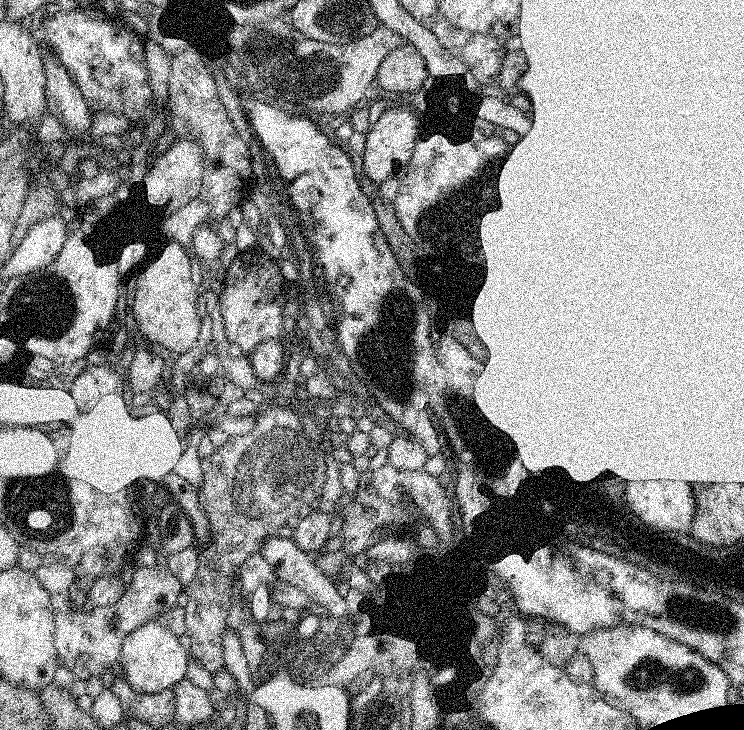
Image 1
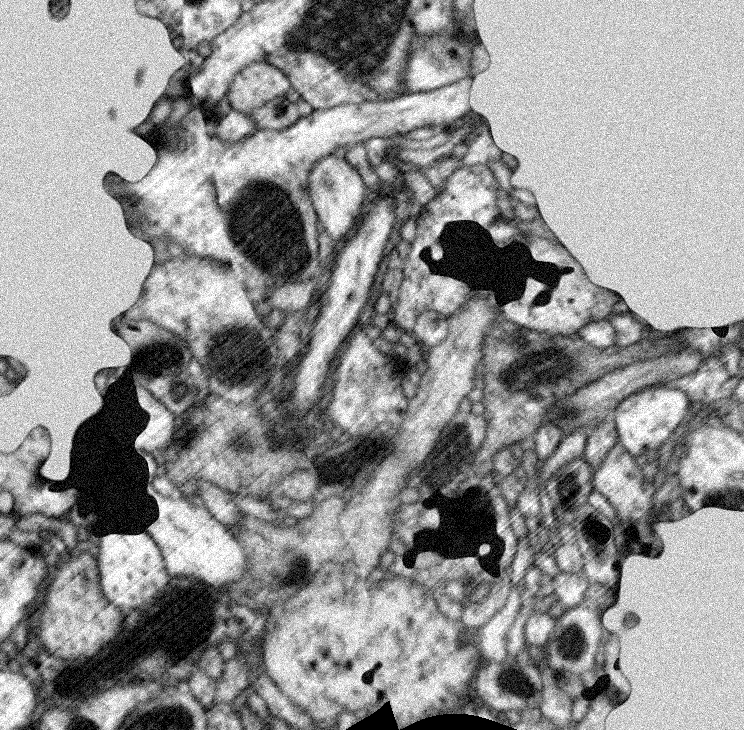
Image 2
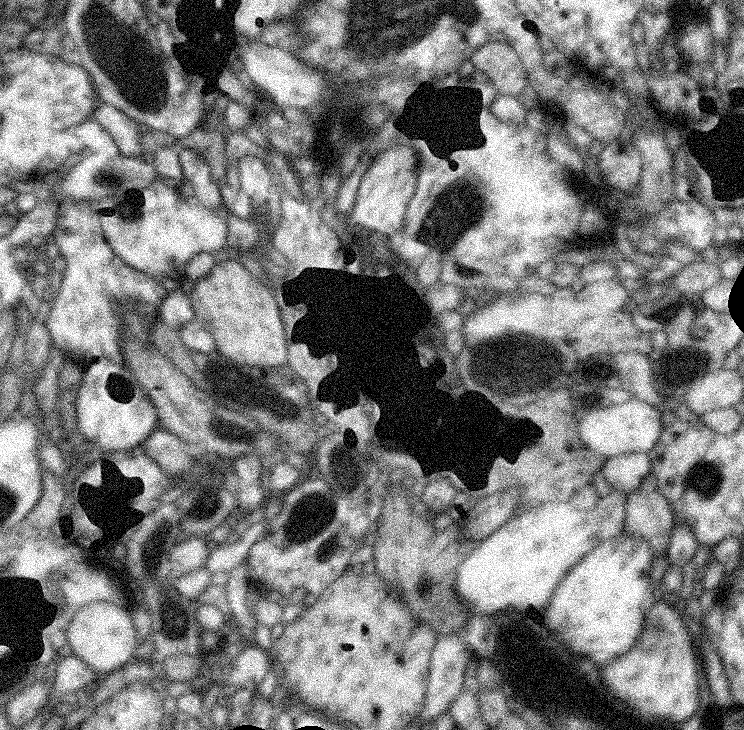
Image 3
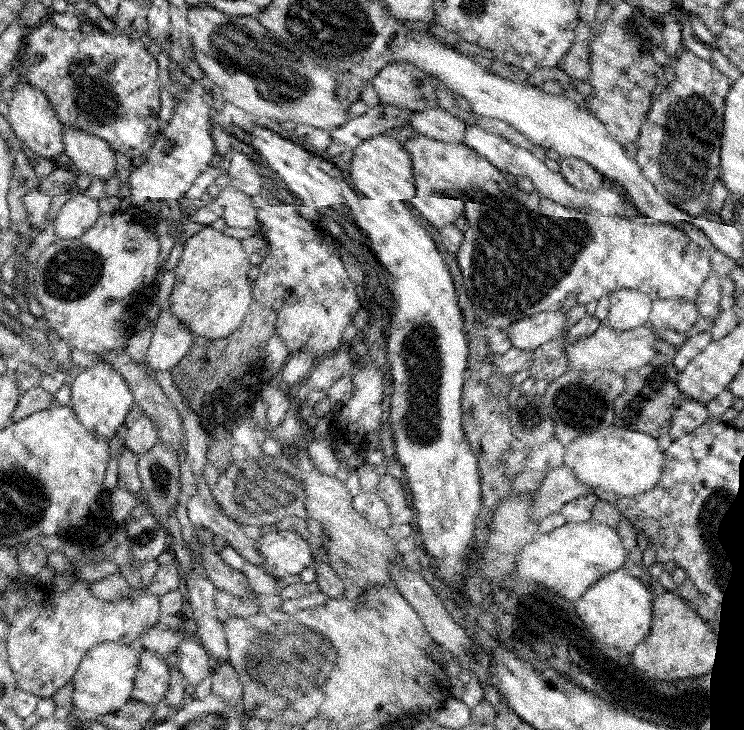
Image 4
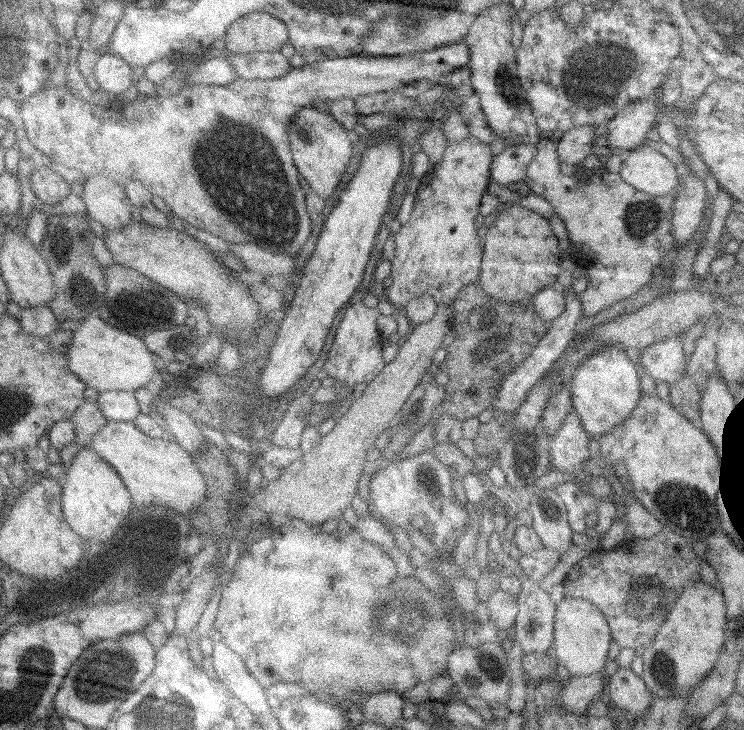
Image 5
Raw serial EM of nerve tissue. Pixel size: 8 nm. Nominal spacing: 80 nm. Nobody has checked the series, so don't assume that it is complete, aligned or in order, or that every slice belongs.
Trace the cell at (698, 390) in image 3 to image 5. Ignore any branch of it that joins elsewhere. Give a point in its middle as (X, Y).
(23, 269)

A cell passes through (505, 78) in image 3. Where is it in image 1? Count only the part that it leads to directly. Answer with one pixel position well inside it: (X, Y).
(403, 70)

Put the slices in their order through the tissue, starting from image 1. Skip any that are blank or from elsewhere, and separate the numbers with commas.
1, 4, 5, 2, 3

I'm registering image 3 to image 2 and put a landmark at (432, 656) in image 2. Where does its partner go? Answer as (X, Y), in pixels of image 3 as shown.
(302, 646)

